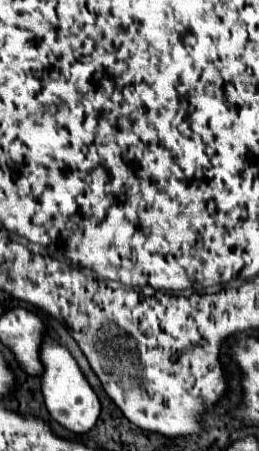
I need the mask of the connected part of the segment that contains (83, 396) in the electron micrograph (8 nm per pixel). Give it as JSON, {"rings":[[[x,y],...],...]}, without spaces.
{"rings":[[[45,338],[45,342],[43,342],[41,360],[43,360],[43,366],[45,366],[41,388],[43,388],[45,404],[47,404],[47,410],[49,410],[51,418],[55,418],[61,426],[65,426],[67,430],[71,430],[75,434],[89,432],[95,426],[97,418],[99,418],[101,404],[99,404],[99,398],[95,396],[93,388],[85,380],[83,372],[79,370],[77,362],[67,352],[67,348],[59,346],[51,338]]]}

